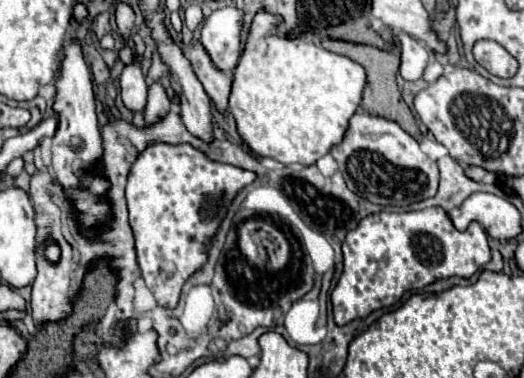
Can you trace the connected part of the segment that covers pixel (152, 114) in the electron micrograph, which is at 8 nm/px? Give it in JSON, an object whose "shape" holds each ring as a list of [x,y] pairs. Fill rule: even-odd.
{"shape":[[[155,81],[153,85],[149,85],[149,93],[147,93],[147,107],[145,107],[145,123],[151,125],[151,121],[157,121],[161,115],[165,115],[169,111],[169,97],[167,91],[163,89],[163,85],[159,81]]]}

